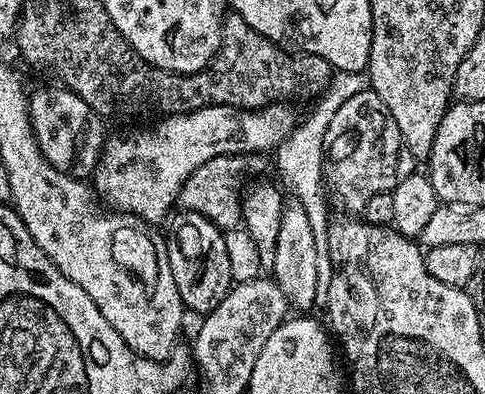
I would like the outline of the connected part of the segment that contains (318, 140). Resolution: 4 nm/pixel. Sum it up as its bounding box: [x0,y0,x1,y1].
[276,122,333,289]

